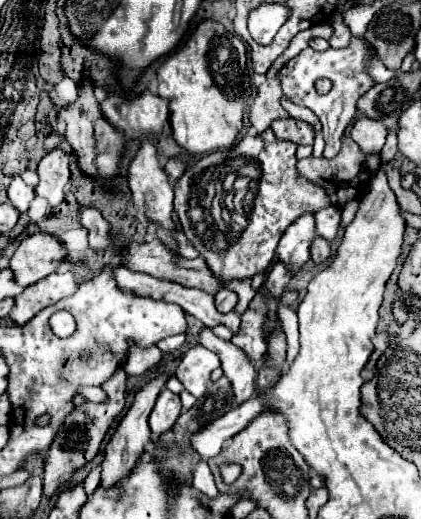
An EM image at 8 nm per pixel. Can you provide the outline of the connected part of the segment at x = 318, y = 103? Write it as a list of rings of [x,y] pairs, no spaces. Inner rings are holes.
[[[352,37],[350,45],[344,47],[344,49],[332,49],[330,47],[324,53],[318,53],[318,51],[306,47],[304,51],[300,51],[294,59],[290,59],[280,69],[280,81],[282,81],[284,95],[292,103],[304,105],[320,117],[322,135],[324,135],[324,141],[326,141],[324,157],[334,157],[340,151],[340,139],[342,139],[346,127],[350,125],[350,121],[354,121],[358,117],[358,107],[356,107],[358,99],[374,87],[374,81],[366,71],[370,49],[372,49],[372,45],[362,37]],[[318,77],[328,77],[334,83],[332,91],[324,97],[320,97],[314,89],[314,81]]]

